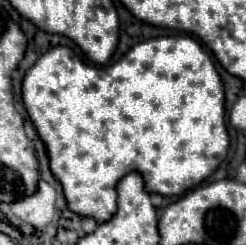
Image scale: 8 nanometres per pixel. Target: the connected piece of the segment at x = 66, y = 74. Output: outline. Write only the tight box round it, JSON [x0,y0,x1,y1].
[22,35,228,223]

